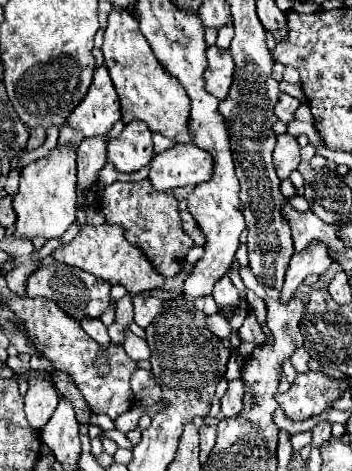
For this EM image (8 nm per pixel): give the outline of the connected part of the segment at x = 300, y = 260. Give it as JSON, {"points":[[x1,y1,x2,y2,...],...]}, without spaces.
{"points":[[308,246,308,250,294,254,288,270,286,270,286,280,282,286,282,302,288,302,292,294,298,290,302,280,310,274,324,274,330,268,332,262,328,262,328,254,324,254,324,246]]}

